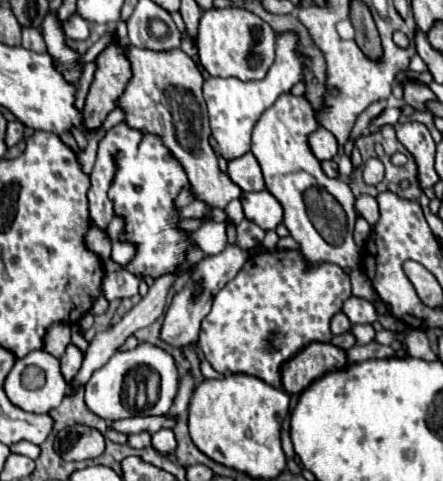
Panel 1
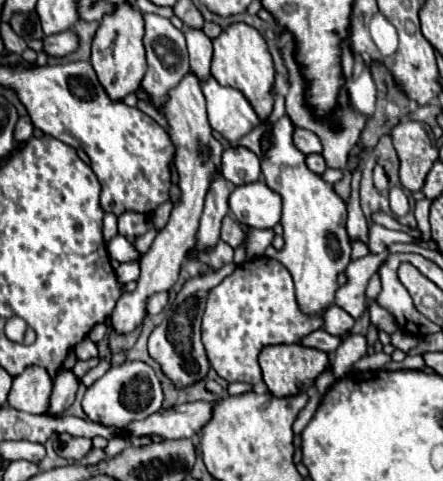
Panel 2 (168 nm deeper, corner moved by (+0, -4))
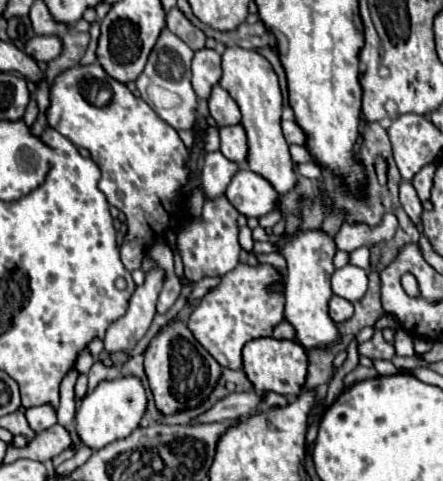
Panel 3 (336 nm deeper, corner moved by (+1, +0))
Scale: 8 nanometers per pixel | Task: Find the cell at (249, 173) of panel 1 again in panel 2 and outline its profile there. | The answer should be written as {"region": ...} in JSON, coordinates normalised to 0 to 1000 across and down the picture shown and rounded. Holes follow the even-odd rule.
{"region":[[[512,306],[503,314],[499,360],[526,385],[571,380],[589,368],[589,331],[558,306]]]}

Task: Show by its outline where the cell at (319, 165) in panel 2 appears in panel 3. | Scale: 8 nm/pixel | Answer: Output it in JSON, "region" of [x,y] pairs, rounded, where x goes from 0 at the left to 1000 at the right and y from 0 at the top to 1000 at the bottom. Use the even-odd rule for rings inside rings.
{"region":[[[655,301],[655,322],[659,322],[659,335],[664,339],[695,339],[695,335],[709,335],[700,314],[691,306],[677,306],[677,301]]]}

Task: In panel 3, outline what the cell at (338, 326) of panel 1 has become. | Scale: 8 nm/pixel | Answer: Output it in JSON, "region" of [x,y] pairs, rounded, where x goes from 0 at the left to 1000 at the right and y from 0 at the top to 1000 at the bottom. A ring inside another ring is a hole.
{"region":[[[749,617],[745,622],[745,663],[754,663],[754,672],[777,672],[799,655],[795,630],[772,622],[772,617]]]}

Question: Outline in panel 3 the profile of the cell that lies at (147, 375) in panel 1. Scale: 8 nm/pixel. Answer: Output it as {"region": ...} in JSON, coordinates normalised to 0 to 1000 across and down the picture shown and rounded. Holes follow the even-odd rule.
{"region":[[[307,780],[253,788],[253,792],[230,792],[212,813],[203,813],[190,830],[181,850],[172,854],[172,879],[176,879],[176,904],[190,925],[217,933],[239,929],[253,917],[289,909],[312,884],[321,863],[330,859],[334,846],[334,825],[330,809]]]}

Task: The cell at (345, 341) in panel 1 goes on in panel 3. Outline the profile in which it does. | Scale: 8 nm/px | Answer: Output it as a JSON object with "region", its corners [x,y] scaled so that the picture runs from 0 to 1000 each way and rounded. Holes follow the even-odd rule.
{"region":[[[632,672],[623,684],[619,684],[619,696],[614,696],[619,705],[668,705],[668,688],[664,688],[664,680],[655,676],[655,672]]]}

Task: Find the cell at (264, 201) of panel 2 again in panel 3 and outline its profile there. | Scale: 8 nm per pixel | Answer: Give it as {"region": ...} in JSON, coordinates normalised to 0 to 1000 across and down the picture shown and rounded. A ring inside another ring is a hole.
{"region":[[[555,347],[524,368],[510,393],[510,410],[537,443],[578,455],[623,439],[632,426],[632,410],[619,389],[596,368]]]}

